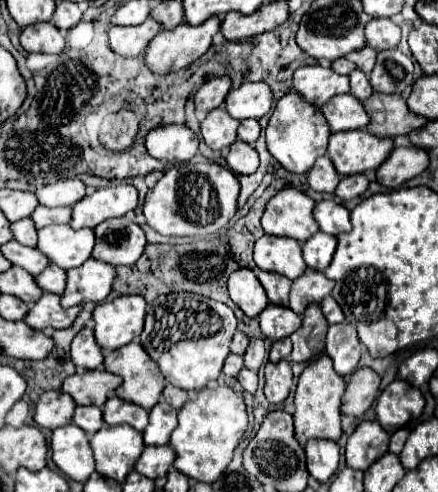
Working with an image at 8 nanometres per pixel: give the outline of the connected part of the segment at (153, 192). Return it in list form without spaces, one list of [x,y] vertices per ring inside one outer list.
[[[214,162],[176,164],[148,190],[144,200],[146,224],[164,236],[206,236],[224,228],[238,210],[240,184],[230,168]]]

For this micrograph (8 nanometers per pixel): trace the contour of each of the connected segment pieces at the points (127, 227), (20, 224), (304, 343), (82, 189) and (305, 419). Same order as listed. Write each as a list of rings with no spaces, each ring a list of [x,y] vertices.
[[[132,216],[106,220],[94,228],[94,234],[96,234],[96,246],[94,246],[92,258],[112,264],[112,266],[132,266],[142,256],[144,246],[146,246],[146,236],[142,228],[132,220]]]
[[[22,218],[14,224],[10,224],[10,230],[12,230],[16,242],[20,242],[24,246],[32,246],[32,248],[36,246],[36,240],[38,240],[36,226],[34,226],[34,222],[30,222],[30,218]]]
[[[310,304],[304,312],[302,326],[290,334],[294,362],[306,362],[316,358],[324,352],[324,338],[326,338],[328,322],[320,310],[320,304]]]
[[[58,180],[54,184],[46,184],[36,190],[36,198],[42,206],[56,208],[56,206],[68,206],[72,208],[78,200],[82,200],[86,194],[86,186],[82,180]]]
[[[320,356],[312,364],[304,368],[300,374],[298,386],[296,386],[296,396],[294,396],[294,436],[296,440],[304,446],[308,440],[340,440],[342,428],[340,428],[340,402],[344,396],[346,384],[340,374],[332,368],[332,362],[328,356]]]

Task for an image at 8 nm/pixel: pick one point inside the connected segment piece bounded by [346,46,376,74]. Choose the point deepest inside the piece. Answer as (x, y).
(364, 59)

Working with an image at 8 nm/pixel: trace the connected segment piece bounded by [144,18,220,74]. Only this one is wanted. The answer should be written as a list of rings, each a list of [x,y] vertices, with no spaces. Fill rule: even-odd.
[[[210,18],[202,26],[186,26],[184,22],[172,32],[160,30],[146,48],[144,64],[154,74],[170,74],[190,66],[210,48],[218,22],[220,18]]]

